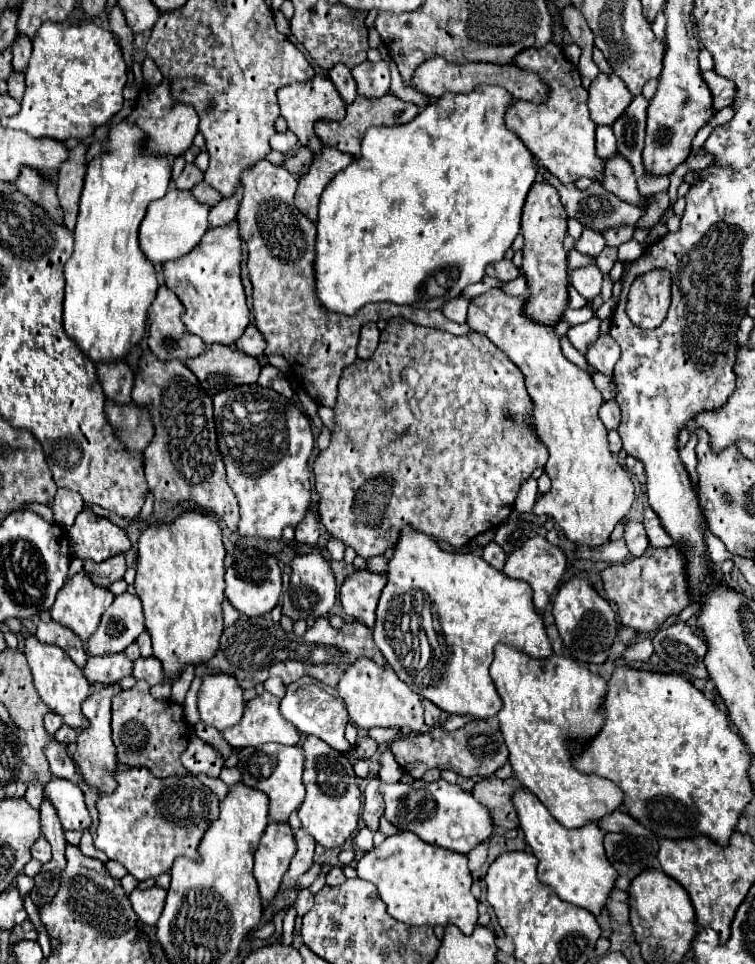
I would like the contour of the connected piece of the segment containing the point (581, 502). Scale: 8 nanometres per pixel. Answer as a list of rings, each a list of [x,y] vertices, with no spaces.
[[[489,289],[479,297],[471,299],[467,311],[467,325],[477,333],[487,335],[505,353],[505,357],[509,357],[509,361],[519,367],[525,377],[525,389],[533,403],[533,409],[529,413],[529,425],[535,431],[537,439],[549,451],[545,473],[553,483],[551,489],[537,499],[533,513],[555,519],[555,523],[561,527],[561,531],[571,543],[587,545],[591,549],[601,547],[609,543],[615,525],[627,517],[633,503],[633,483],[629,473],[625,473],[625,469],[619,465],[619,461],[611,455],[607,447],[607,429],[601,425],[601,419],[597,415],[599,407],[603,405],[601,393],[595,389],[591,377],[577,365],[567,361],[567,357],[561,353],[561,345],[557,335],[553,333],[553,327],[529,321],[523,315],[523,305],[523,297],[507,297],[501,289]]]

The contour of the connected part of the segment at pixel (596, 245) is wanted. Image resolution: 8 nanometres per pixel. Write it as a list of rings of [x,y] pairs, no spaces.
[[[583,229],[583,235],[581,235],[581,239],[575,243],[575,247],[577,247],[577,251],[583,253],[583,255],[597,257],[597,255],[603,251],[603,247],[605,247],[605,239],[603,239],[603,235],[593,233],[591,229]]]

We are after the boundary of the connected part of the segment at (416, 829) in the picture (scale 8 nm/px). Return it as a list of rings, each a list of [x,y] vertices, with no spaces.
[[[419,779],[413,783],[381,785],[379,793],[385,799],[385,817],[397,825],[397,829],[411,831],[437,847],[467,855],[475,845],[487,841],[493,833],[491,811],[457,783],[447,783],[443,779],[425,783]]]

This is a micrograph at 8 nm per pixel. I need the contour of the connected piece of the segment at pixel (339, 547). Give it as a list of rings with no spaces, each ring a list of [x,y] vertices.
[[[331,537],[331,539],[327,541],[327,551],[331,553],[331,557],[333,557],[335,561],[343,561],[345,545],[343,545],[343,541],[341,541],[341,539],[335,539],[335,537]]]

